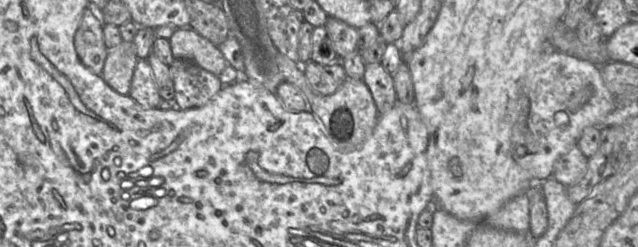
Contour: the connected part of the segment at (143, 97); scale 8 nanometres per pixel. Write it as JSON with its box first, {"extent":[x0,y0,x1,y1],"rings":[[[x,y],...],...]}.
{"extent":[128,59,161,108],"rings":[[[138,59],[128,95],[143,108],[157,108],[161,101],[152,69],[146,59]]]}

